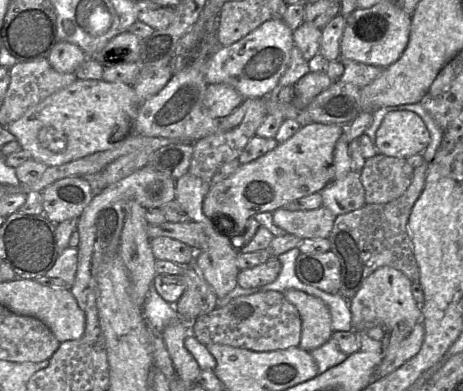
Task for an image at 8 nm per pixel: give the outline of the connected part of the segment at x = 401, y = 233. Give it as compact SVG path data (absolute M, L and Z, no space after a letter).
M420 103L379 107L373 110L372 121L364 132L370 137L373 143L375 142L377 129L384 116L394 110L409 110L419 115L430 132L430 142L422 152L424 162L414 168L411 184L401 196L388 203L365 204L359 209L336 216L328 239L330 242L330 251L338 257L341 264L339 293L346 299L352 298L361 288L364 280L382 266L389 266L400 270L412 282L418 282L420 277L420 271L414 256L414 248L407 225L412 207L424 188L428 163L434 158L442 141L444 131L439 128L435 120Z

